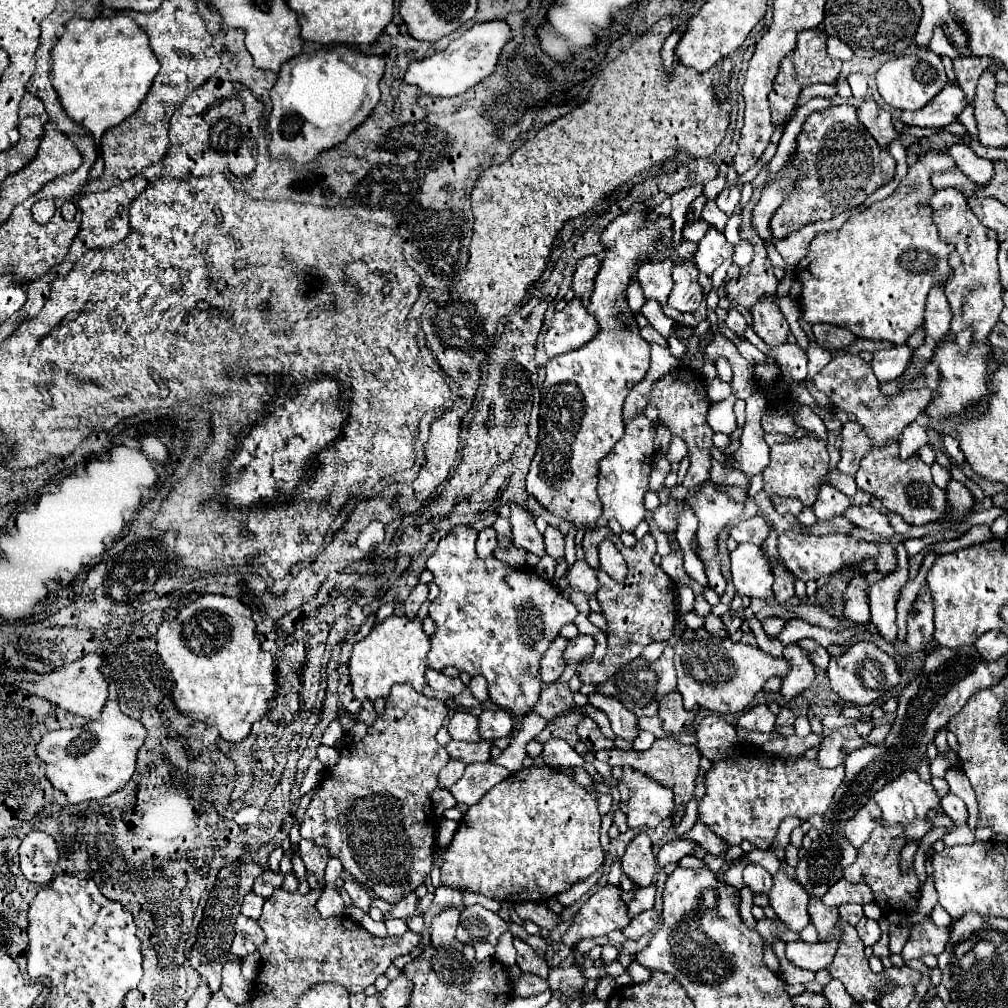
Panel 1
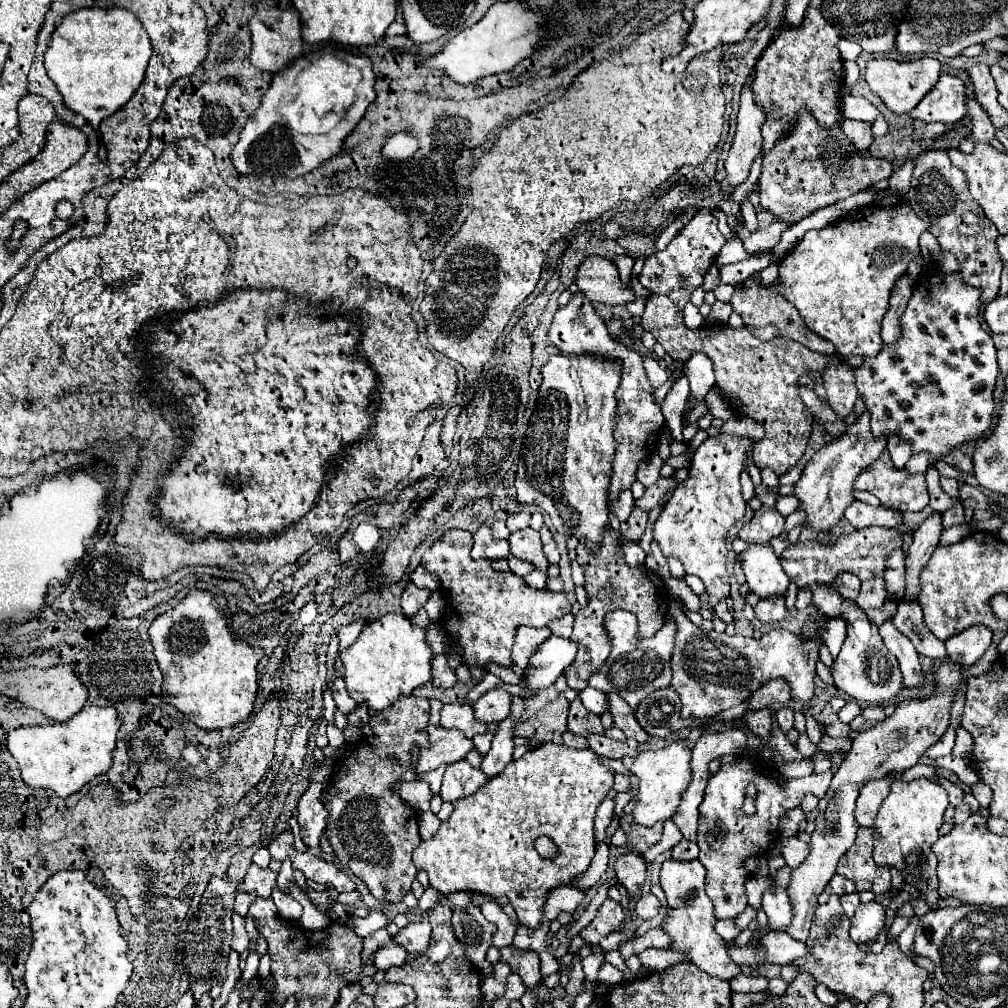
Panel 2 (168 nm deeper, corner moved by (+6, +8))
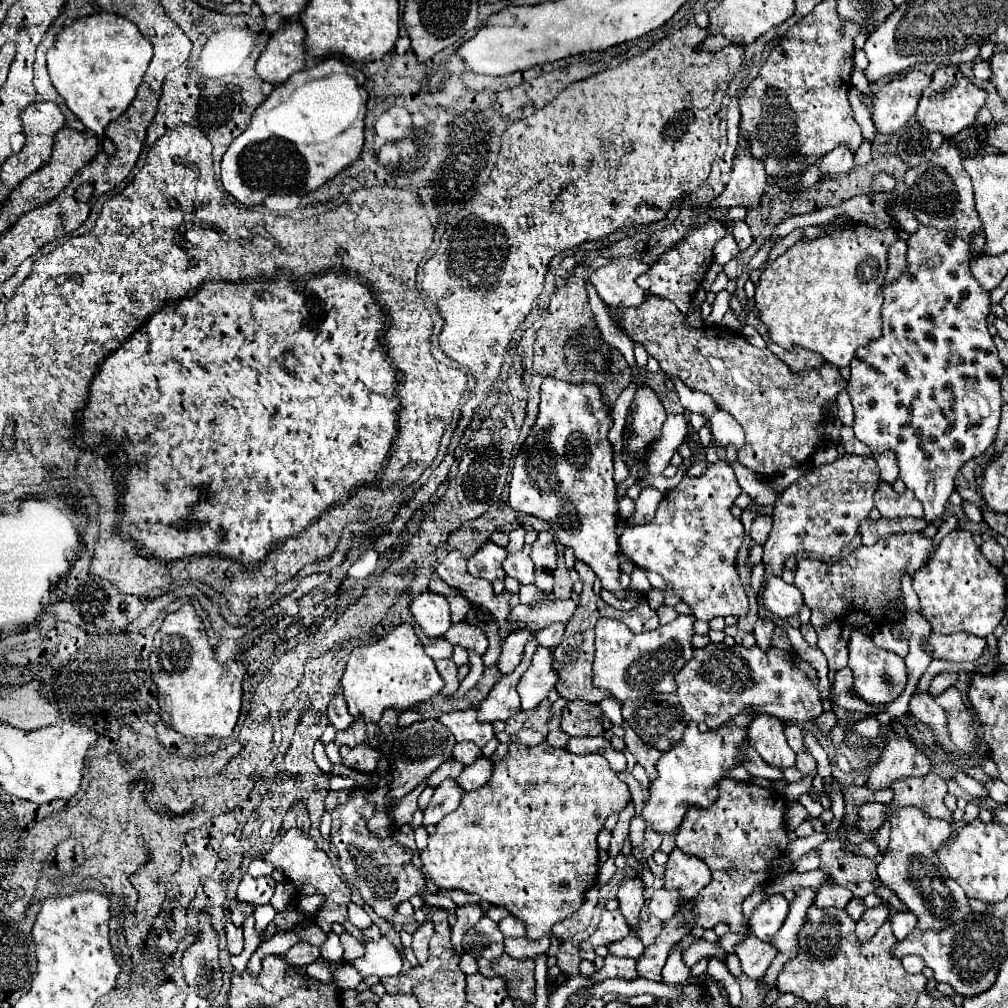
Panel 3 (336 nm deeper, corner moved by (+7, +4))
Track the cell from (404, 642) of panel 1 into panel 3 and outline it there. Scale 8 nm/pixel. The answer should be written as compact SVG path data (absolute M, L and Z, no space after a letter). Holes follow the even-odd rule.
M404 623L394 627L374 645L356 647L350 653L346 663L346 671L342 677L342 695L346 699L348 711L354 719L362 719L366 723L378 723L386 709L408 711L418 703L432 701L444 687L434 661L424 653L424 647L412 625Z

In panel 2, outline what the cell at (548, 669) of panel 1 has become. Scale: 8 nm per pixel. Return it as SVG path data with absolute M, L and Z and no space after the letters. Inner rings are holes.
M519 627L517 629L517 639L513 645L513 661L517 667L525 669L529 665L529 657L537 647L551 637L551 631L545 629L533 629L533 627Z

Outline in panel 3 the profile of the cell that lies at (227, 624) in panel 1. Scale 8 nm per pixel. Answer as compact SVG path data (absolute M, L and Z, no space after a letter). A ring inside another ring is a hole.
M184 601L178 611L166 615L162 627L154 635L148 661L152 681L158 687L158 715L166 727L184 737L224 739L232 735L240 715L246 665L238 661L220 665L214 659L214 647L210 647L202 619L190 601Z

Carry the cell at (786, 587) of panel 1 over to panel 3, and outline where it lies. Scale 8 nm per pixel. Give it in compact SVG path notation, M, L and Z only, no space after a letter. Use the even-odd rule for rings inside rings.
M758 619L754 627L754 637L756 637L756 647L762 651L768 651L772 647L772 635L774 635L776 625L770 619Z

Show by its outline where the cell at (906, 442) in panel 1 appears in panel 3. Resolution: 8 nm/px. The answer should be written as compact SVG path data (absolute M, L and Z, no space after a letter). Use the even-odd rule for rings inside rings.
M892 451L878 455L876 463L878 463L878 469L880 469L880 481L894 485L894 481L898 479L898 467L896 467L896 457L892 455Z

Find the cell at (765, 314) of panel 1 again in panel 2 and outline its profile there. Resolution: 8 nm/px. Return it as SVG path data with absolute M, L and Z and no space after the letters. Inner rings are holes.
M663 295L647 299L641 319L641 327L649 329L657 343L663 345L665 353L675 361L685 363L697 351L711 357L717 385L725 389L733 411L765 425L765 437L753 445L753 459L759 469L769 467L781 477L803 457L813 431L813 417L799 399L799 375L809 369L821 371L829 363L829 357L809 351L807 347L801 347L801 343L785 337L761 341L749 327L731 329L729 325L711 323L693 331L683 323L683 313L679 313L677 307L673 307L673 301Z

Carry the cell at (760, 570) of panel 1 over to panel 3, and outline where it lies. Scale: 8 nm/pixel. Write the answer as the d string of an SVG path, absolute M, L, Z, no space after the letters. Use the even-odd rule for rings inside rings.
M772 577L768 581L768 587L762 595L762 601L764 601L764 607L770 609L780 619L794 617L804 607L802 593L794 585L788 585L782 577Z

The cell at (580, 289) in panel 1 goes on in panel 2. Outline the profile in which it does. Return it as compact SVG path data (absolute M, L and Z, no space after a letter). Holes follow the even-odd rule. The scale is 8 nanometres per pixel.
M589 255L579 263L575 283L589 301L619 305L635 299L631 287L621 283L617 267L599 255Z

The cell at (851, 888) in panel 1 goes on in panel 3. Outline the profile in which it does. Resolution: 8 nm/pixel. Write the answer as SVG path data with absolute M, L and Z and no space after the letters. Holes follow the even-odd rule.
M836 883L832 885L824 885L816 891L816 899L814 905L818 909L826 909L826 907L838 907L844 909L846 903L852 899L852 891L848 891L846 887L840 887Z

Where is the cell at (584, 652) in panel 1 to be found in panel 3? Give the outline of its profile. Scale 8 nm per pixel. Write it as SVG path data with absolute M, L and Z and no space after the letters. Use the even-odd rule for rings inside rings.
M538 647L538 651L532 657L532 667L522 675L518 683L520 693L520 709L530 711L534 709L542 699L546 699L548 691L556 683L556 671L552 667L552 651Z

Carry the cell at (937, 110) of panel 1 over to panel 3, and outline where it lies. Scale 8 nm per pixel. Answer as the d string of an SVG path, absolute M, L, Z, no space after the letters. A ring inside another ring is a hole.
M946 65L946 67L938 67L932 75L932 83L924 89L920 103L918 103L918 111L916 111L916 119L920 121L920 125L930 131L930 133L940 133L944 137L954 137L956 133L960 133L962 129L970 127L978 115L978 111L984 107L988 93L980 87L976 87L970 79L966 79L958 67L954 65Z

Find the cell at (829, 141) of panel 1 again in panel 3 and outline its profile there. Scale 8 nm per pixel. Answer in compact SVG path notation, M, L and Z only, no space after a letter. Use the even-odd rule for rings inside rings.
M880 173L874 177L874 183L872 183L872 191L878 191L878 193L892 193L894 191L894 177L886 175L886 173Z

